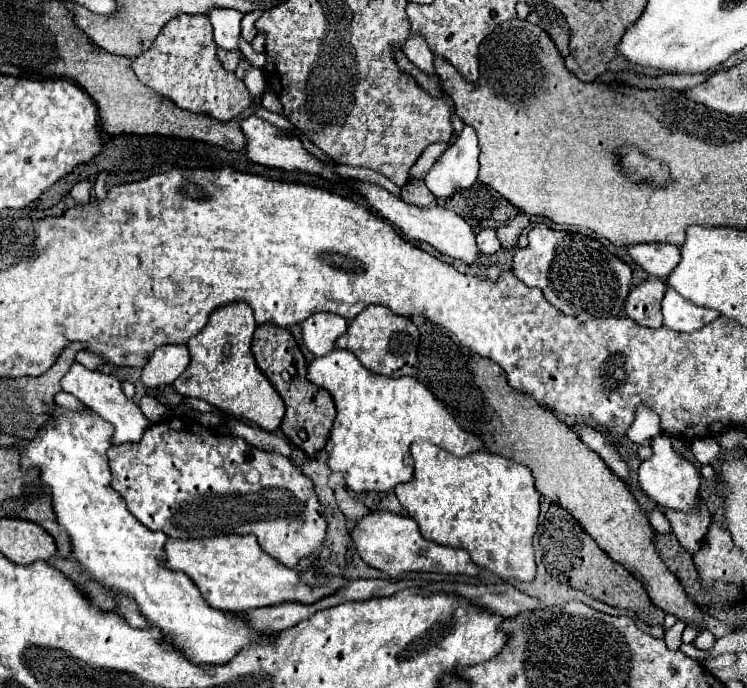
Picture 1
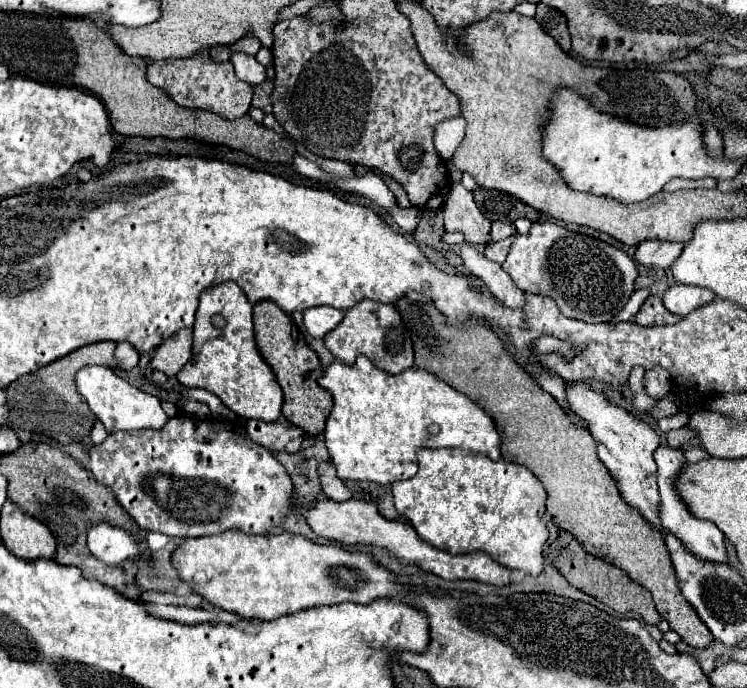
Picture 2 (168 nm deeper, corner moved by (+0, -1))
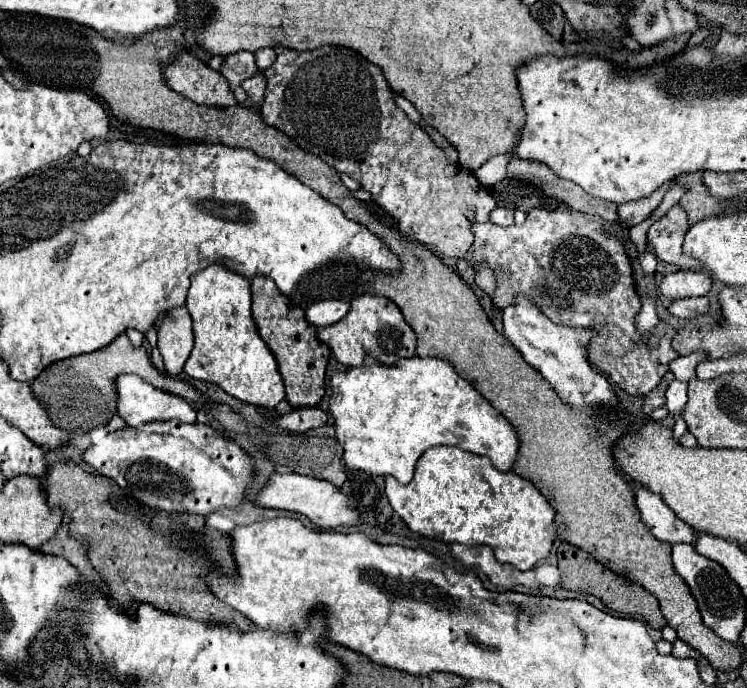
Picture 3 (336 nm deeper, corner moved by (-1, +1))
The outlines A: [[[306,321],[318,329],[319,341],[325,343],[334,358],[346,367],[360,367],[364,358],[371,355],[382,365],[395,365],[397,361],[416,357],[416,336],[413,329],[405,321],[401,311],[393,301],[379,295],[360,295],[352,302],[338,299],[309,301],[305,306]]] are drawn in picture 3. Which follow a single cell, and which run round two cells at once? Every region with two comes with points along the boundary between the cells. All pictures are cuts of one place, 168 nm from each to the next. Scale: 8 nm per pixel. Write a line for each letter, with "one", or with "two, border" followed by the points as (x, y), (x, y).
A: two, border (350, 302), (348, 311), (339, 320), (318, 329)

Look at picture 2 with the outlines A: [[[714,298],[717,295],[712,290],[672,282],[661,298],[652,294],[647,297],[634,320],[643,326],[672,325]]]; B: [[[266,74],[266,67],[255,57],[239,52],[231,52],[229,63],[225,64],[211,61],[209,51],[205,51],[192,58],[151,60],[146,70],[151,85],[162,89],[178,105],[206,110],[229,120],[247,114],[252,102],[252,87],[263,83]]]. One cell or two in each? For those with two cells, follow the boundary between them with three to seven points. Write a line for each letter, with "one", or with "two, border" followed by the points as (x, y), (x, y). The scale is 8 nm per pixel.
A: two, border (661, 298), (661, 303), (664, 306), (676, 315), (682, 316)
B: two, border (229, 63), (233, 66), (235, 75), (251, 87)

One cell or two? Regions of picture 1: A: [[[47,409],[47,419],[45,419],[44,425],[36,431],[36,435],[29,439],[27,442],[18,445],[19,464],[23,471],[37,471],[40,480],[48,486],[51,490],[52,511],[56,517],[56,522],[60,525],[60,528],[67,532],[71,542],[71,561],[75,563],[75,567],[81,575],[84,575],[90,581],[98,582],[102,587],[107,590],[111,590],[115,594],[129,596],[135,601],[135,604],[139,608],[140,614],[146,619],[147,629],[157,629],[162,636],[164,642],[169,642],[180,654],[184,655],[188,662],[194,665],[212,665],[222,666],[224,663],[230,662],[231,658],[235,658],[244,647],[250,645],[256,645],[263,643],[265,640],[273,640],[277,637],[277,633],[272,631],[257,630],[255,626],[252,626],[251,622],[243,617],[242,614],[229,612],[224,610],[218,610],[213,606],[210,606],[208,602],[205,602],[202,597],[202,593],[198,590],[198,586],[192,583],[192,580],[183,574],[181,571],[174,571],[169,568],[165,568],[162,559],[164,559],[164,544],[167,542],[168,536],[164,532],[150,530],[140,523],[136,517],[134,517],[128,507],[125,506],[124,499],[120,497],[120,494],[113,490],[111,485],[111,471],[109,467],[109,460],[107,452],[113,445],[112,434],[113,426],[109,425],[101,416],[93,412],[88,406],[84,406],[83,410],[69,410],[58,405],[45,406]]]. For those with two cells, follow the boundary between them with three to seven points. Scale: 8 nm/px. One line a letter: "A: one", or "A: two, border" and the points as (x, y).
A: one

